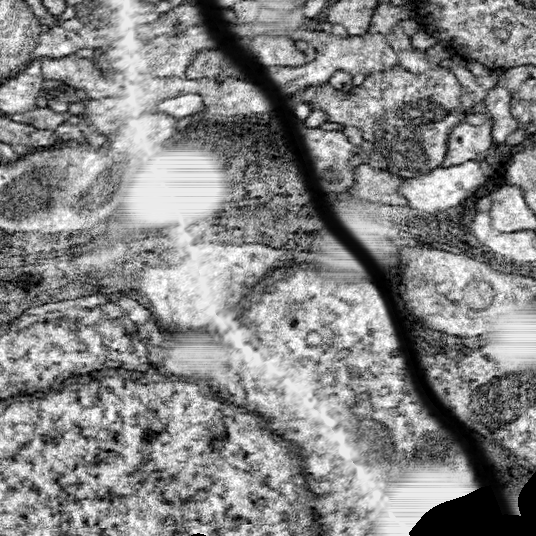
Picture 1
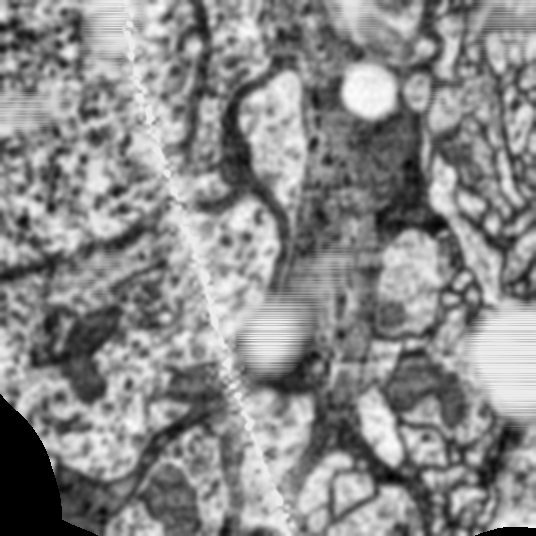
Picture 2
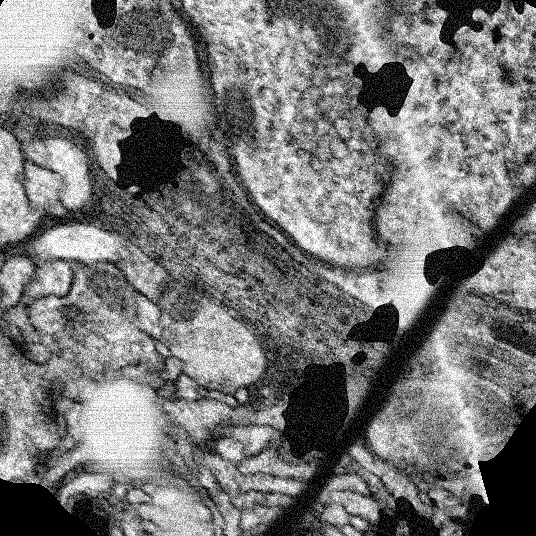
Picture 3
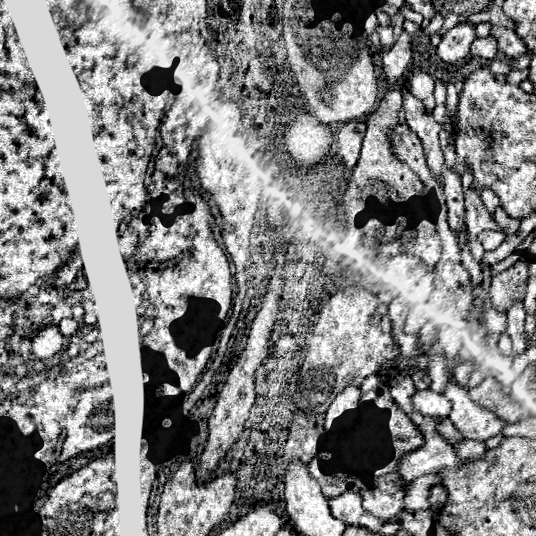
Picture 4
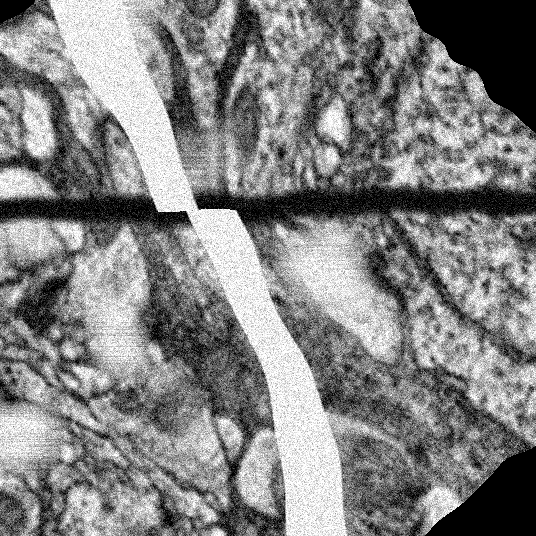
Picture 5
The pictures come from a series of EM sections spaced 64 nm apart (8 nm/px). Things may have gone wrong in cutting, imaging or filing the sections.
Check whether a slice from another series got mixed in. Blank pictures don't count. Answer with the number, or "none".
none

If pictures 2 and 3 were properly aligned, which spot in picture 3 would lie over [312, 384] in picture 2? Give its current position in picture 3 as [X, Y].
[160, 205]

